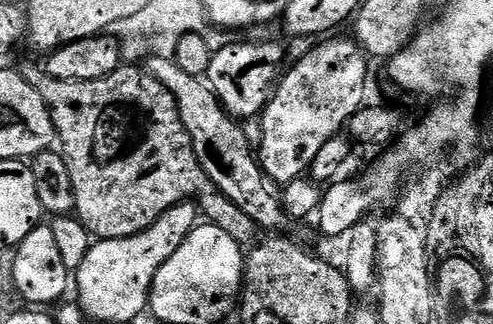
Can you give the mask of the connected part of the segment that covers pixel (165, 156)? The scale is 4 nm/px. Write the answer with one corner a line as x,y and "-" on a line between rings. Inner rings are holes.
31,61
18,65
17,72
46,101
54,121
59,152
65,159
73,186
74,214
92,238
107,240
132,237
148,229
175,205
193,200
204,220
219,227
239,246
250,246
256,240
255,221
205,175
193,151
192,139
181,123
176,100
144,68
127,63
101,79
85,81
53,79
40,64
38,66

